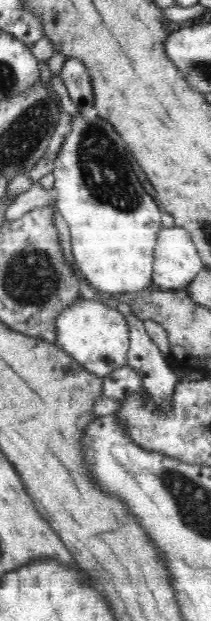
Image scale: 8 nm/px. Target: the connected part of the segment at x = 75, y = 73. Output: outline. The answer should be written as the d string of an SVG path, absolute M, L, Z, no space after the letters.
M66 58L62 72L59 74L69 96L79 109L80 104L94 102L94 91L87 66L77 58Z

